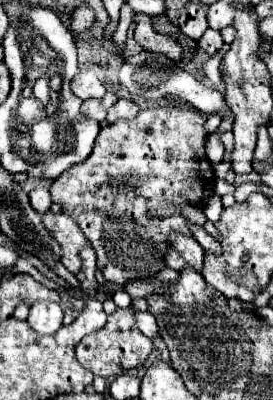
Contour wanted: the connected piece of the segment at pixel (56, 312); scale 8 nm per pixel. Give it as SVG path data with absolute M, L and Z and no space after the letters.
M39 301L29 311L27 323L41 335L53 335L63 325L63 309L53 301Z

